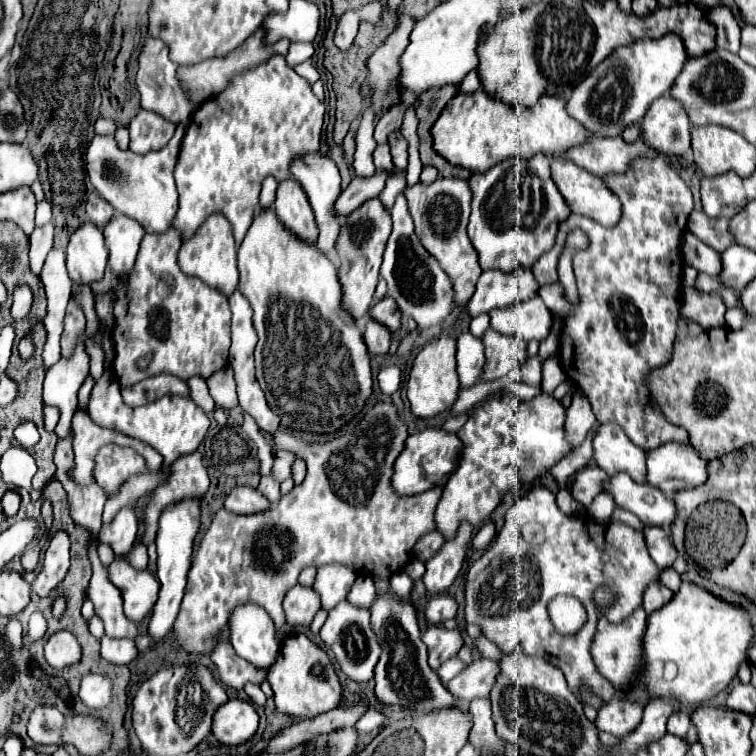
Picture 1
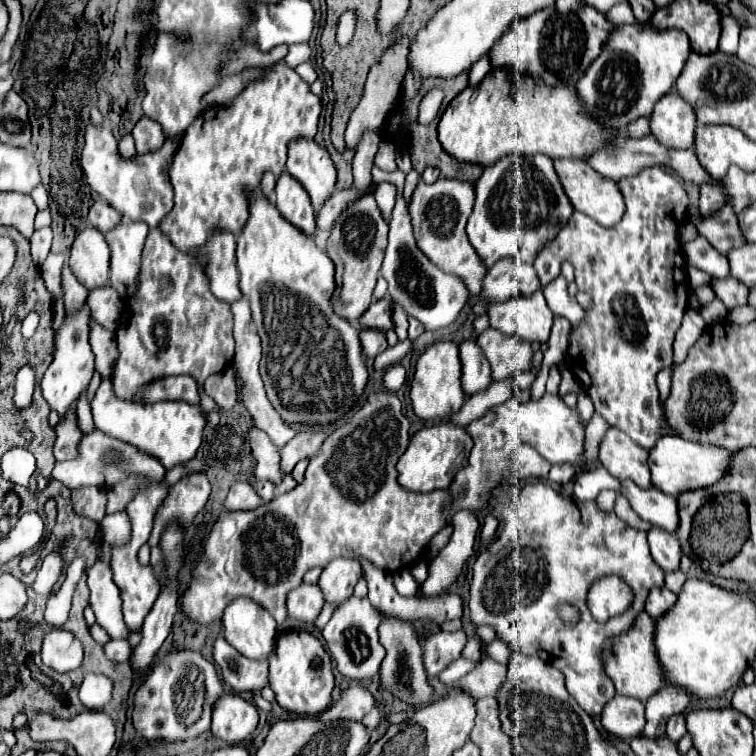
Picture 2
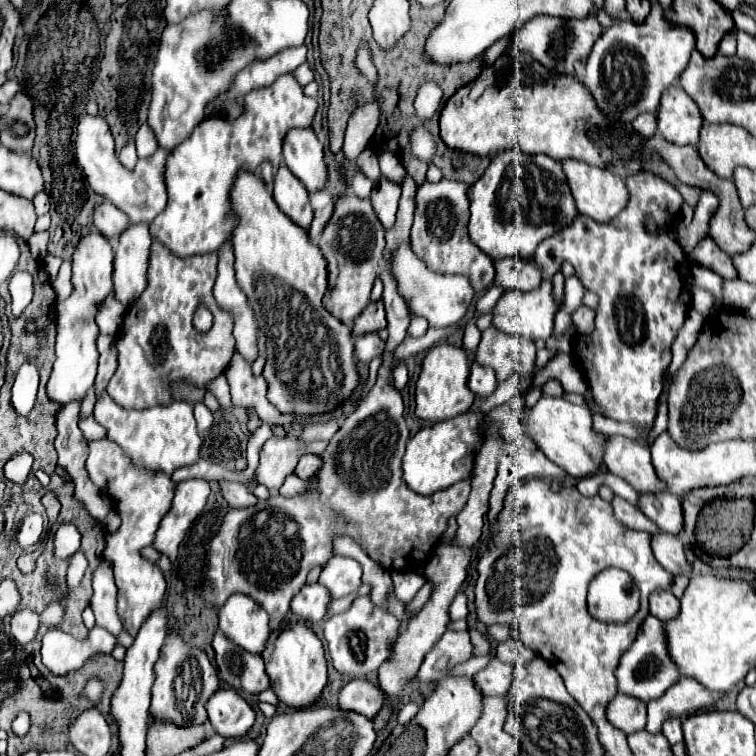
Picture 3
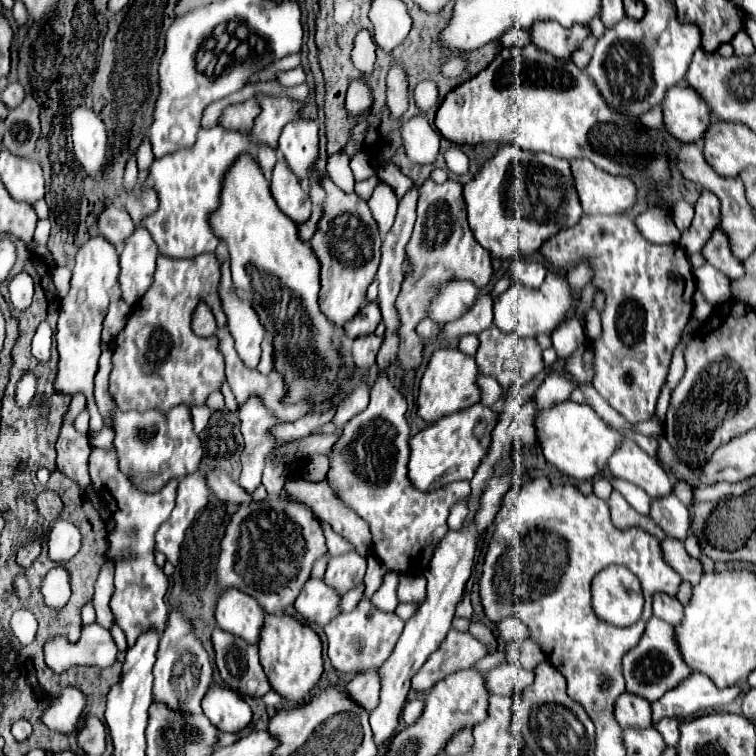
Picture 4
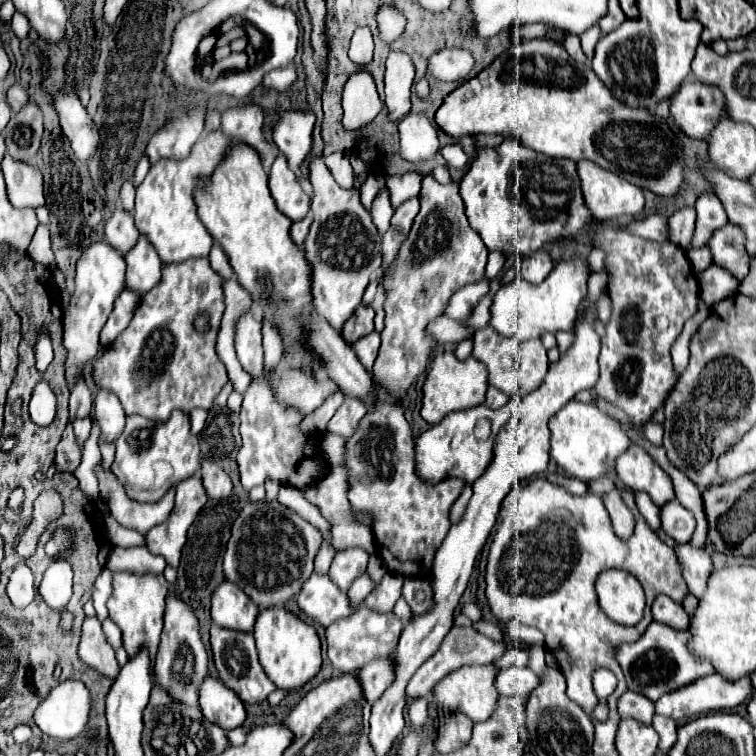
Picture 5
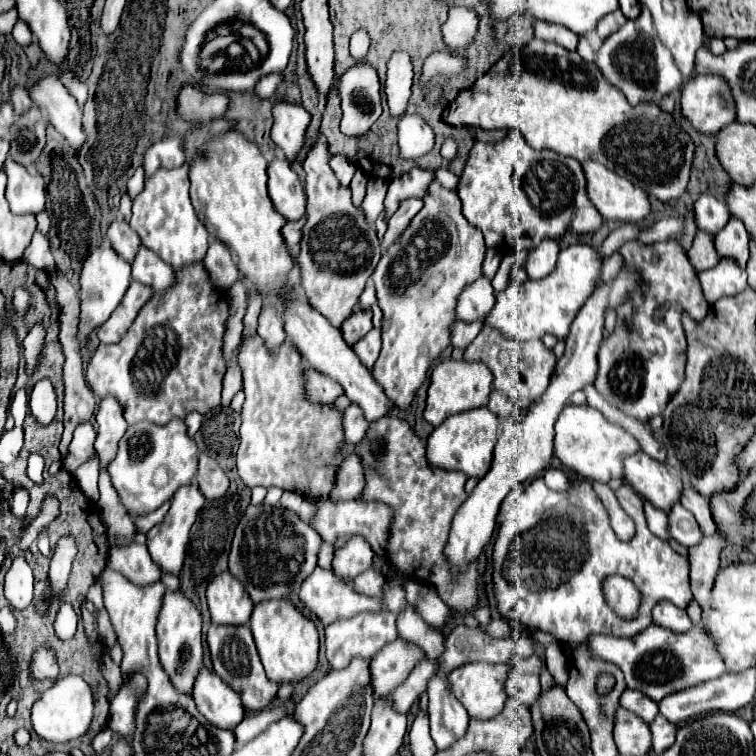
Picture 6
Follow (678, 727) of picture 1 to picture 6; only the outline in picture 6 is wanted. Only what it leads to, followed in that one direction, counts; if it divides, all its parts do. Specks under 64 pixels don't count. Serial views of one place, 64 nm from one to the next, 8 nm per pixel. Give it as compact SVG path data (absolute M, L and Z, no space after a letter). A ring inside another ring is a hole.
M658 714L654 718L654 722L650 724L650 730L652 730L652 750L656 754L664 752L676 740L676 724L666 722L666 718L662 714Z

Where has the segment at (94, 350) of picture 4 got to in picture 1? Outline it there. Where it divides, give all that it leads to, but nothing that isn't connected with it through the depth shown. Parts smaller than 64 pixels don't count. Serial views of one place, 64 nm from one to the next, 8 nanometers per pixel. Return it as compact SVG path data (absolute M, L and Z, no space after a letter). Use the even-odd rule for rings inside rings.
M84 222L72 234L66 248L66 264L68 276L76 284L90 286L104 278L108 266L108 248L98 226L92 226L92 222ZM84 336L78 338L70 356L62 356L54 366L46 370L44 378L44 404L60 410L56 426L58 438L70 434L70 420L78 408L78 390L90 374L90 356L86 352Z

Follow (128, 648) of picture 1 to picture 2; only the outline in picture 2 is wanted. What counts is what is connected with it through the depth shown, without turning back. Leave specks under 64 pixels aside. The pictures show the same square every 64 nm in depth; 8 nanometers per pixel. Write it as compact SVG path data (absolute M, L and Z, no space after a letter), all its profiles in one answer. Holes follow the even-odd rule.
M110 640L108 646L104 646L104 652L114 662L128 662L128 658L130 658L130 644L126 640Z

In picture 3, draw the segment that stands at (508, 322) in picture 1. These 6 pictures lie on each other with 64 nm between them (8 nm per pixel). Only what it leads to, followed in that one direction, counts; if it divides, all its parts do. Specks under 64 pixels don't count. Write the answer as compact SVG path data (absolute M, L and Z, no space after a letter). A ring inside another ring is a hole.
M544 280L540 288L536 290L530 290L530 292L520 292L520 290L508 290L494 306L492 314L494 314L494 320L492 324L498 328L498 330L504 330L508 334L514 334L514 336L522 336L522 338L530 338L530 340L536 340L536 338L548 338L554 330L554 316L556 312L560 310L562 302L558 302L554 298L554 288L552 288L552 280Z

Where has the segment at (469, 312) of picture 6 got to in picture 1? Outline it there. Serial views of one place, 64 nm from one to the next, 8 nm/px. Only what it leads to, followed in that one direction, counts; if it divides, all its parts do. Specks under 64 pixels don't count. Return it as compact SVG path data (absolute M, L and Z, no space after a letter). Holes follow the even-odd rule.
M404 192L396 196L396 204L390 210L392 214L392 234L388 238L388 246L384 252L384 262L380 268L380 276L388 282L388 296L396 300L398 310L404 316L410 316L418 322L420 330L426 330L430 326L442 324L454 310L456 306L456 294L450 276L438 266L438 262L420 246L416 234L414 234L414 224L410 218L408 208L404 206L406 198Z

